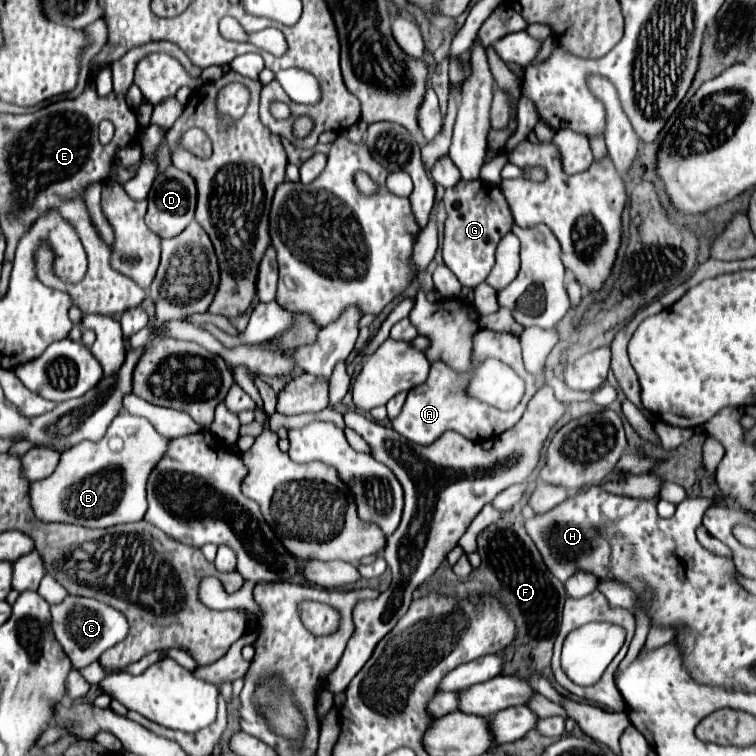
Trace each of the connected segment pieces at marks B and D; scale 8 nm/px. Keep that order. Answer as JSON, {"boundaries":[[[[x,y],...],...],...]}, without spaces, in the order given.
{"boundaries":[[[[120,412],[116,420],[108,426],[106,436],[100,442],[80,442],[60,456],[60,464],[52,476],[30,484],[30,504],[38,520],[78,524],[86,528],[108,528],[126,522],[142,520],[146,512],[146,480],[158,460],[166,454],[168,440],[160,436],[154,426],[140,416]]],[[[172,166],[154,178],[154,188],[148,194],[146,226],[152,232],[156,232],[160,238],[178,236],[192,222],[194,208],[196,208],[196,184],[194,184],[194,180],[186,172]]]]}

